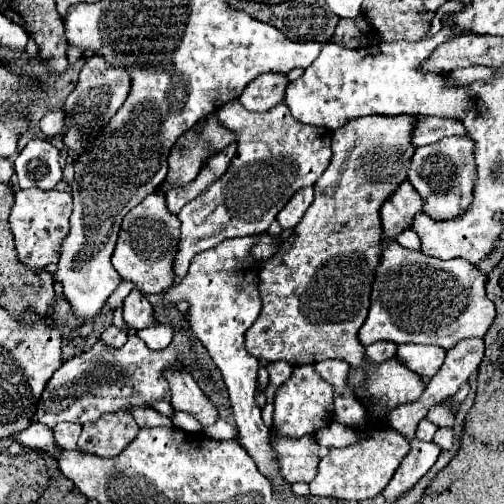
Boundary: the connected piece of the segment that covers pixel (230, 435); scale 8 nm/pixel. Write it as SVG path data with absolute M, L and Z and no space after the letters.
M218 420L212 426L204 428L206 436L210 436L212 440L234 440L236 438L236 430L234 426L230 426L226 420Z

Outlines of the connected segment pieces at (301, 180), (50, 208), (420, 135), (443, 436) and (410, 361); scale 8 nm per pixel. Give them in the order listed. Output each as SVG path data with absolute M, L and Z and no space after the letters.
M238 100L218 110L218 120L238 136L238 156L232 158L226 174L210 184L198 198L190 200L178 218L182 222L178 254L174 260L174 286L186 276L194 254L220 244L226 238L264 234L276 214L300 188L314 186L330 164L330 136L326 128L298 122L286 104L266 114L248 112Z
M16 190L16 202L10 212L10 224L20 262L30 268L44 268L58 262L58 246L68 234L68 216L72 212L72 196L60 190Z
M420 116L416 130L412 134L414 146L424 146L424 144L434 144L444 136L464 136L466 128L462 126L460 120L452 118L436 118L436 116Z
M440 428L440 430L436 432L436 436L434 436L434 442L436 442L442 450L450 448L452 442L454 442L454 438L452 438L452 428Z
M410 343L398 345L398 356L404 358L408 368L414 370L416 374L432 378L440 370L446 351L435 345Z

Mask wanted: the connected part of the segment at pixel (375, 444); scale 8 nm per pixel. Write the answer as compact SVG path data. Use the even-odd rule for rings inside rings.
M378 426L376 432L378 434L374 434L372 438L366 438L348 448L330 450L320 460L318 474L310 482L310 494L338 498L344 502L360 502L360 500L378 496L386 488L386 482L390 482L390 478L394 476L402 458L408 454L410 444L402 434L398 434L396 430L388 426Z

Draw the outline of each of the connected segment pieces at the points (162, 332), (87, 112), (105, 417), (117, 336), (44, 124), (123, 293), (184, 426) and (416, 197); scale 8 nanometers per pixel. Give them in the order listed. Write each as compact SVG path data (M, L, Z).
M160 324L154 328L140 330L138 336L144 340L144 344L150 350L164 350L172 342L172 332L174 332L174 328L170 324Z
M86 54L86 62L80 70L78 84L64 104L66 128L68 128L68 132L64 134L64 144L70 152L70 156L76 158L86 148L92 134L100 132L104 128L104 124L124 104L128 92L130 92L130 74L126 70L122 70L122 66L106 66L106 60L102 58L102 54Z
M120 410L118 414L102 414L98 422L82 426L78 448L100 458L114 458L136 438L136 434L138 424L130 412Z
M110 326L110 328L106 328L104 332L102 332L102 342L106 342L106 346L110 346L110 348L122 348L124 344L126 344L126 332L122 332L120 328L116 328L116 326Z
M64 108L58 110L48 110L44 114L44 118L40 120L40 130L44 132L44 136L54 136L58 132L62 132L64 128Z
M122 280L122 284L120 284L120 286L114 290L114 294L108 298L108 304L116 310L116 308L118 308L118 304L120 304L120 302L124 302L124 298L130 294L130 290L132 290L132 288L134 288L134 284L130 284L128 280Z
M174 410L172 416L170 416L172 424L184 432L202 432L202 426L200 422L192 416L192 414L182 414L180 410Z
M406 180L390 200L384 202L382 206L382 228L384 228L384 238L386 240L396 240L398 234L404 230L412 228L412 220L416 214L422 212L422 198L420 194L412 188L412 184Z

